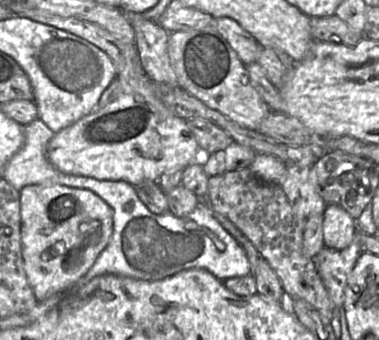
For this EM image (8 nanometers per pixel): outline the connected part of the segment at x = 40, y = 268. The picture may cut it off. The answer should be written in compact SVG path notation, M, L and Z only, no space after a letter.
M32 184L20 191L21 253L28 283L37 302L59 295L72 286L81 286L81 277L92 267L107 246L113 231L113 210L86 189L57 184Z

